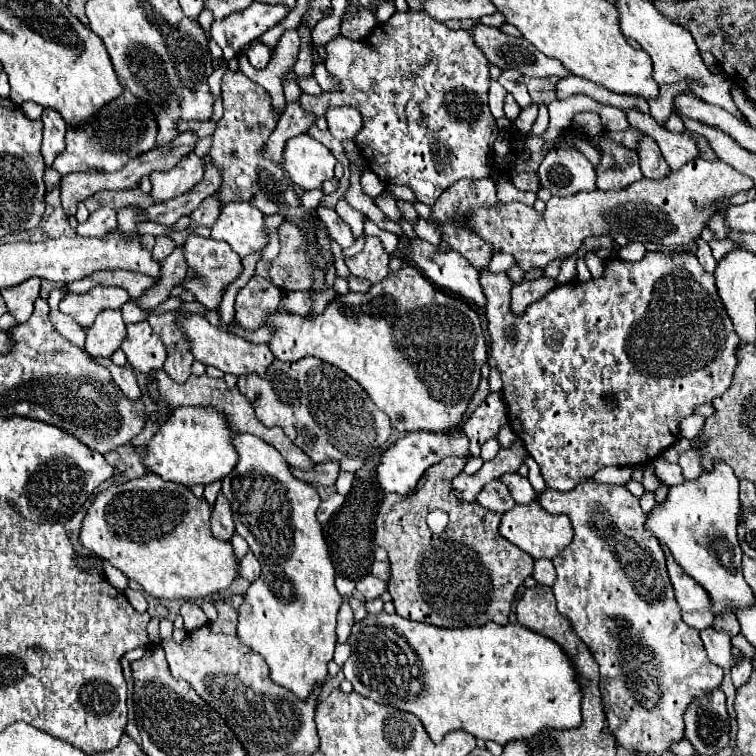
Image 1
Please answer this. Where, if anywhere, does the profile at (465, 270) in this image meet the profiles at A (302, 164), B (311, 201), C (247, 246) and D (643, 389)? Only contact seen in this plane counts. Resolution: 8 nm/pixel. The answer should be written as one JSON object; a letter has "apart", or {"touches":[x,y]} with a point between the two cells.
{"A":"apart","B":"apart","C":"apart","D":{"touches":[482,290]}}

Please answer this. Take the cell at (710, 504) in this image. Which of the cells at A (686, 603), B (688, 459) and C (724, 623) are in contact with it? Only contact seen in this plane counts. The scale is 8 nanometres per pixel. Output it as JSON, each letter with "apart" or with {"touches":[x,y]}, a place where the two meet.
{"A":{"touches":[693,579]},"B":{"touches":[695,477]},"C":{"touches":[725,611]}}

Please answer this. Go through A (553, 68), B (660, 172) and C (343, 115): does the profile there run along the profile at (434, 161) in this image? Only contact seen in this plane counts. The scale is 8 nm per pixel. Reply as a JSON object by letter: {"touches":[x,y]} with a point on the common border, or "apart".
{"A":{"touches":[479,47]},"B":"apart","C":{"touches":[346,105]}}

